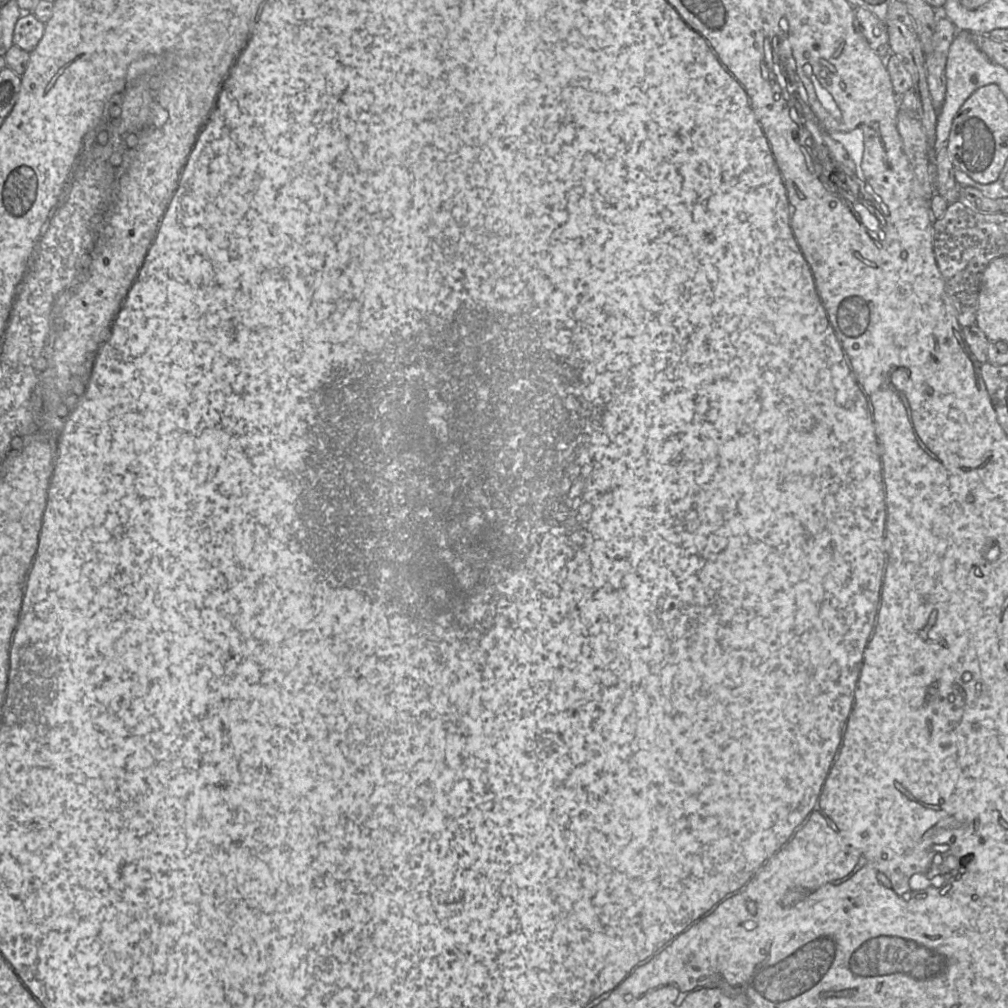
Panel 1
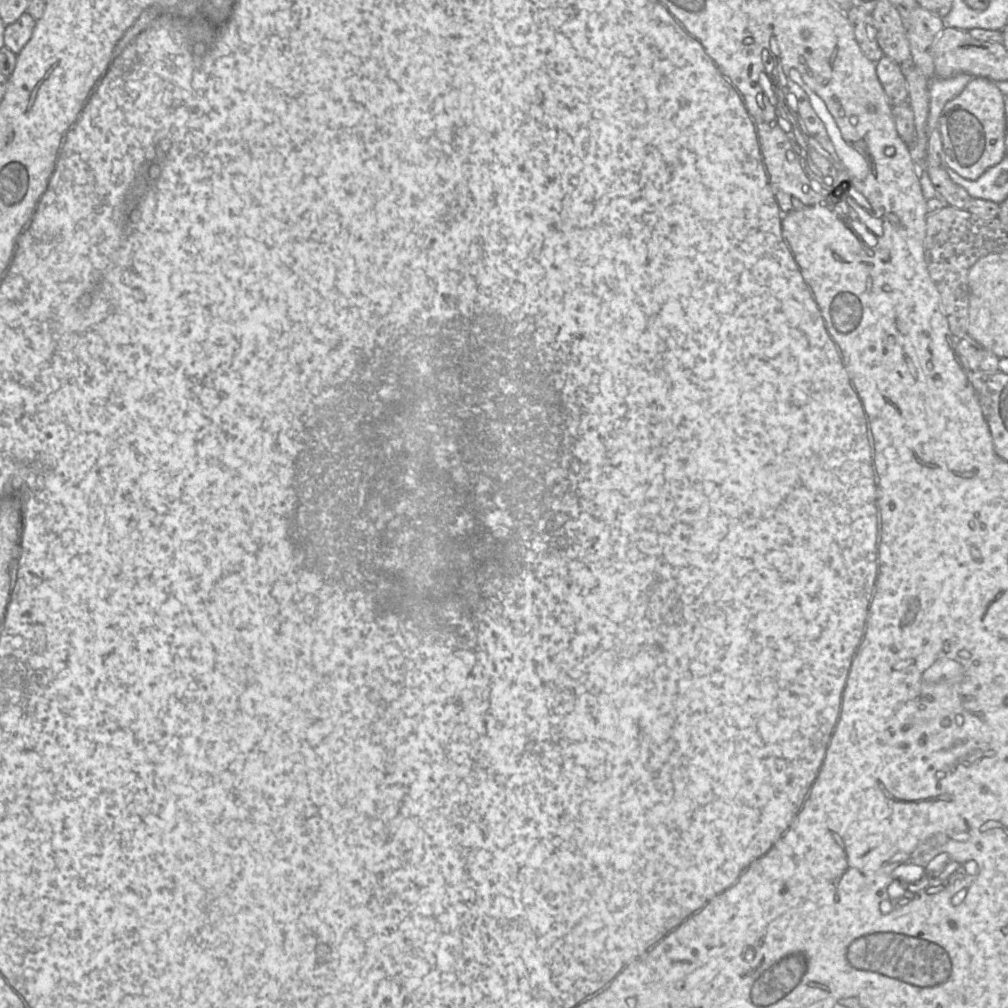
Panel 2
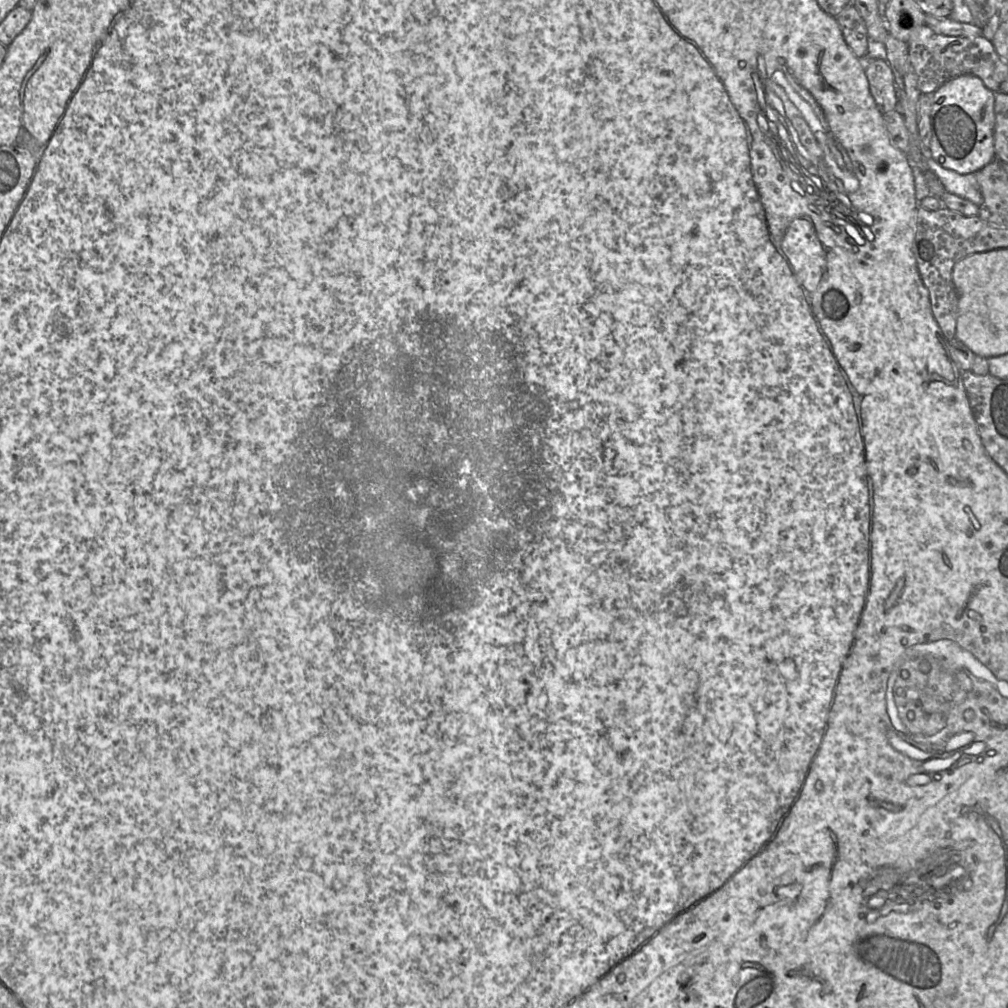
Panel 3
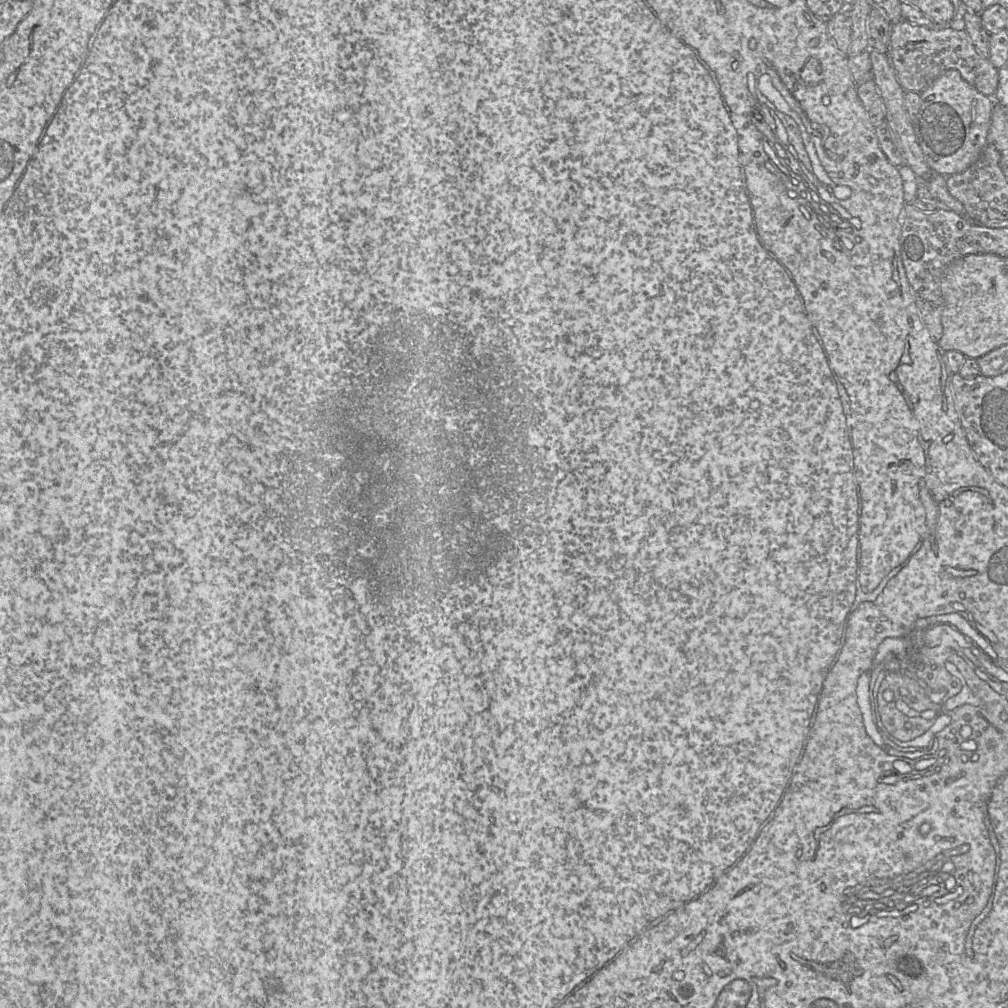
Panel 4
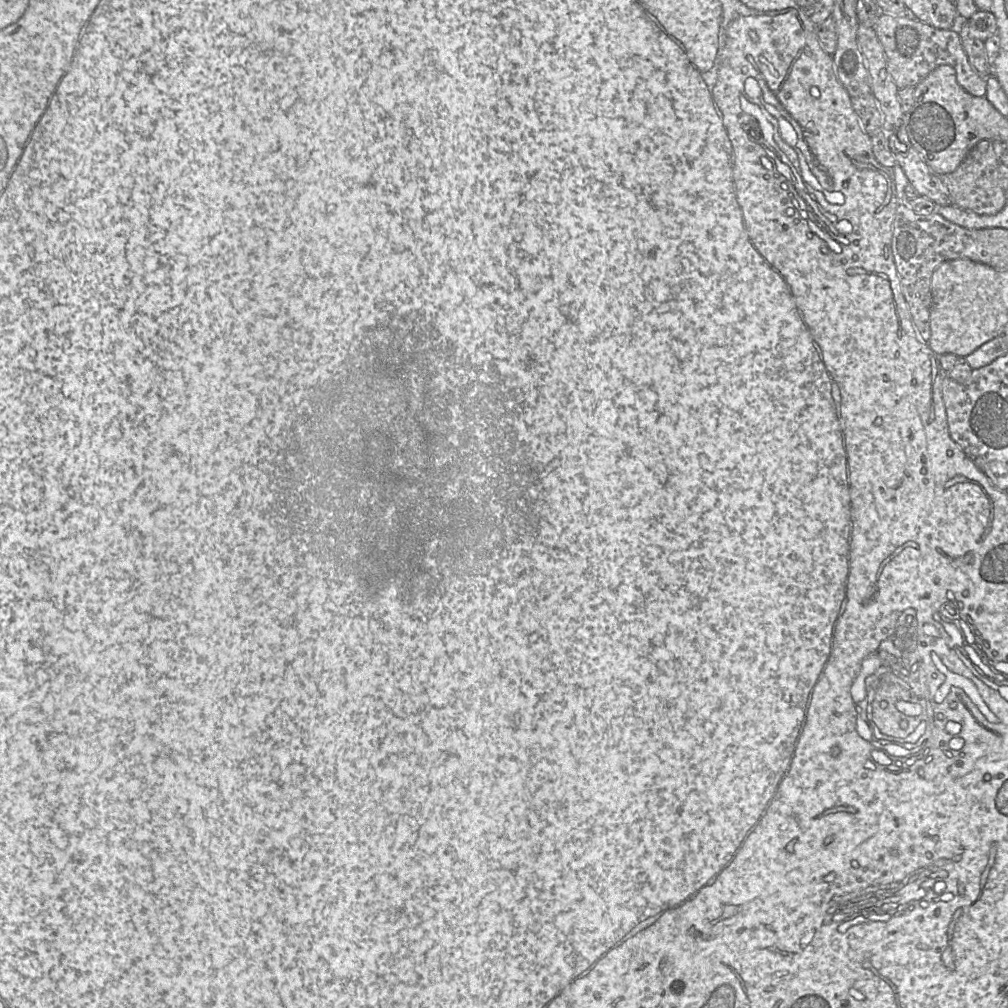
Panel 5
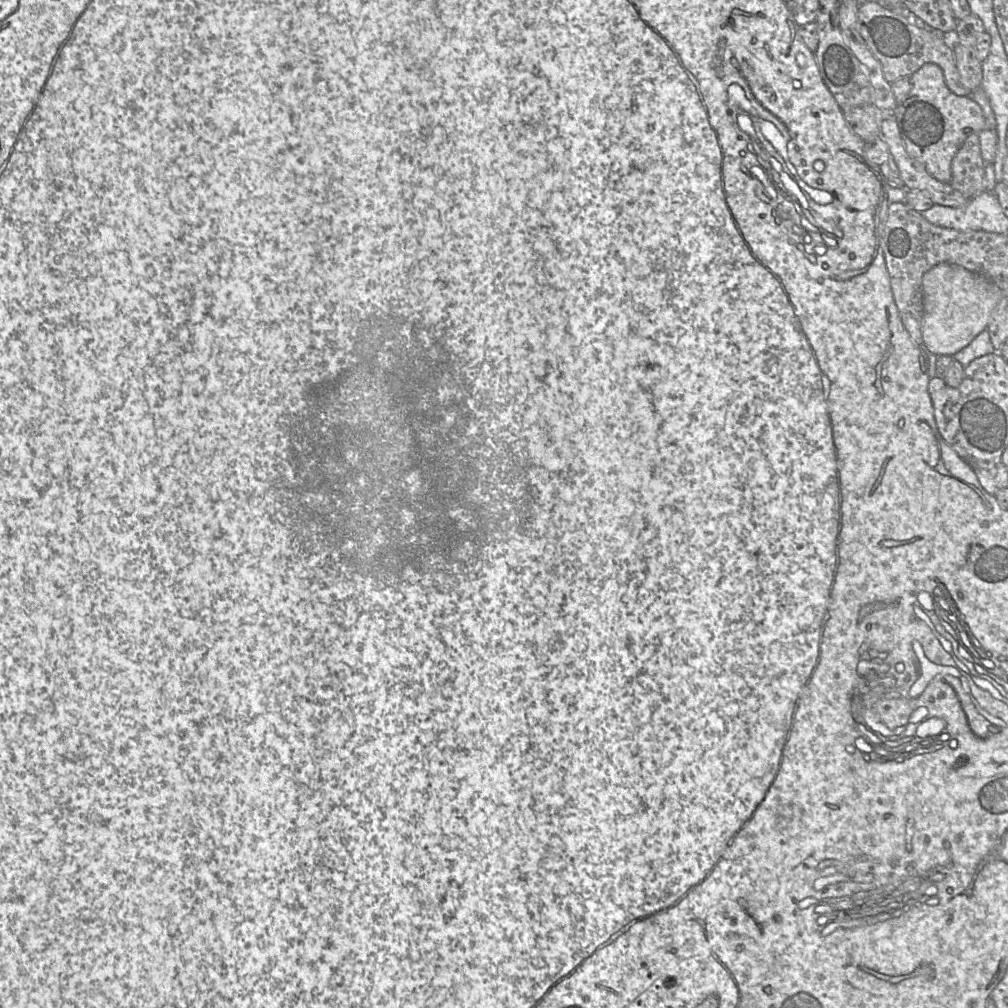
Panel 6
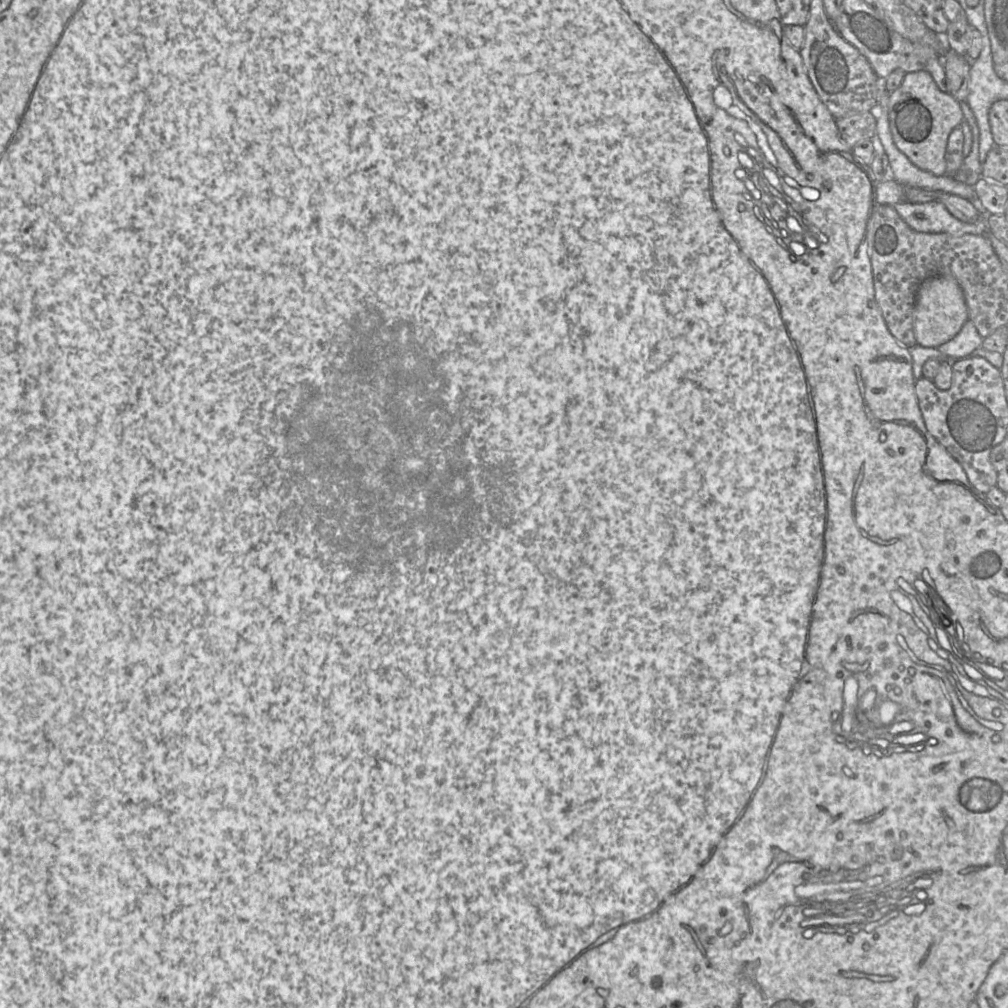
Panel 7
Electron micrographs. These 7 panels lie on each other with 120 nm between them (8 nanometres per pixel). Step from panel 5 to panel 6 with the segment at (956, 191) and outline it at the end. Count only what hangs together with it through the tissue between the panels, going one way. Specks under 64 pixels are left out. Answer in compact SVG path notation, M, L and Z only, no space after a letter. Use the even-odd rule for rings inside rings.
M972 133L953 157L949 184L972 200L987 191L986 166L978 134Z

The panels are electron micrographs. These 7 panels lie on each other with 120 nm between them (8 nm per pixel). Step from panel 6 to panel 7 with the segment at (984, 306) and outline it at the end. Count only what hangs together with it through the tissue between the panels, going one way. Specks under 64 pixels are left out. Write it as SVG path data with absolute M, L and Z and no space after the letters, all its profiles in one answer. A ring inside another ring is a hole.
M937 275L924 280L917 292L913 312L914 334L918 345L938 348L954 338L966 321L968 309L963 291L952 276Z

